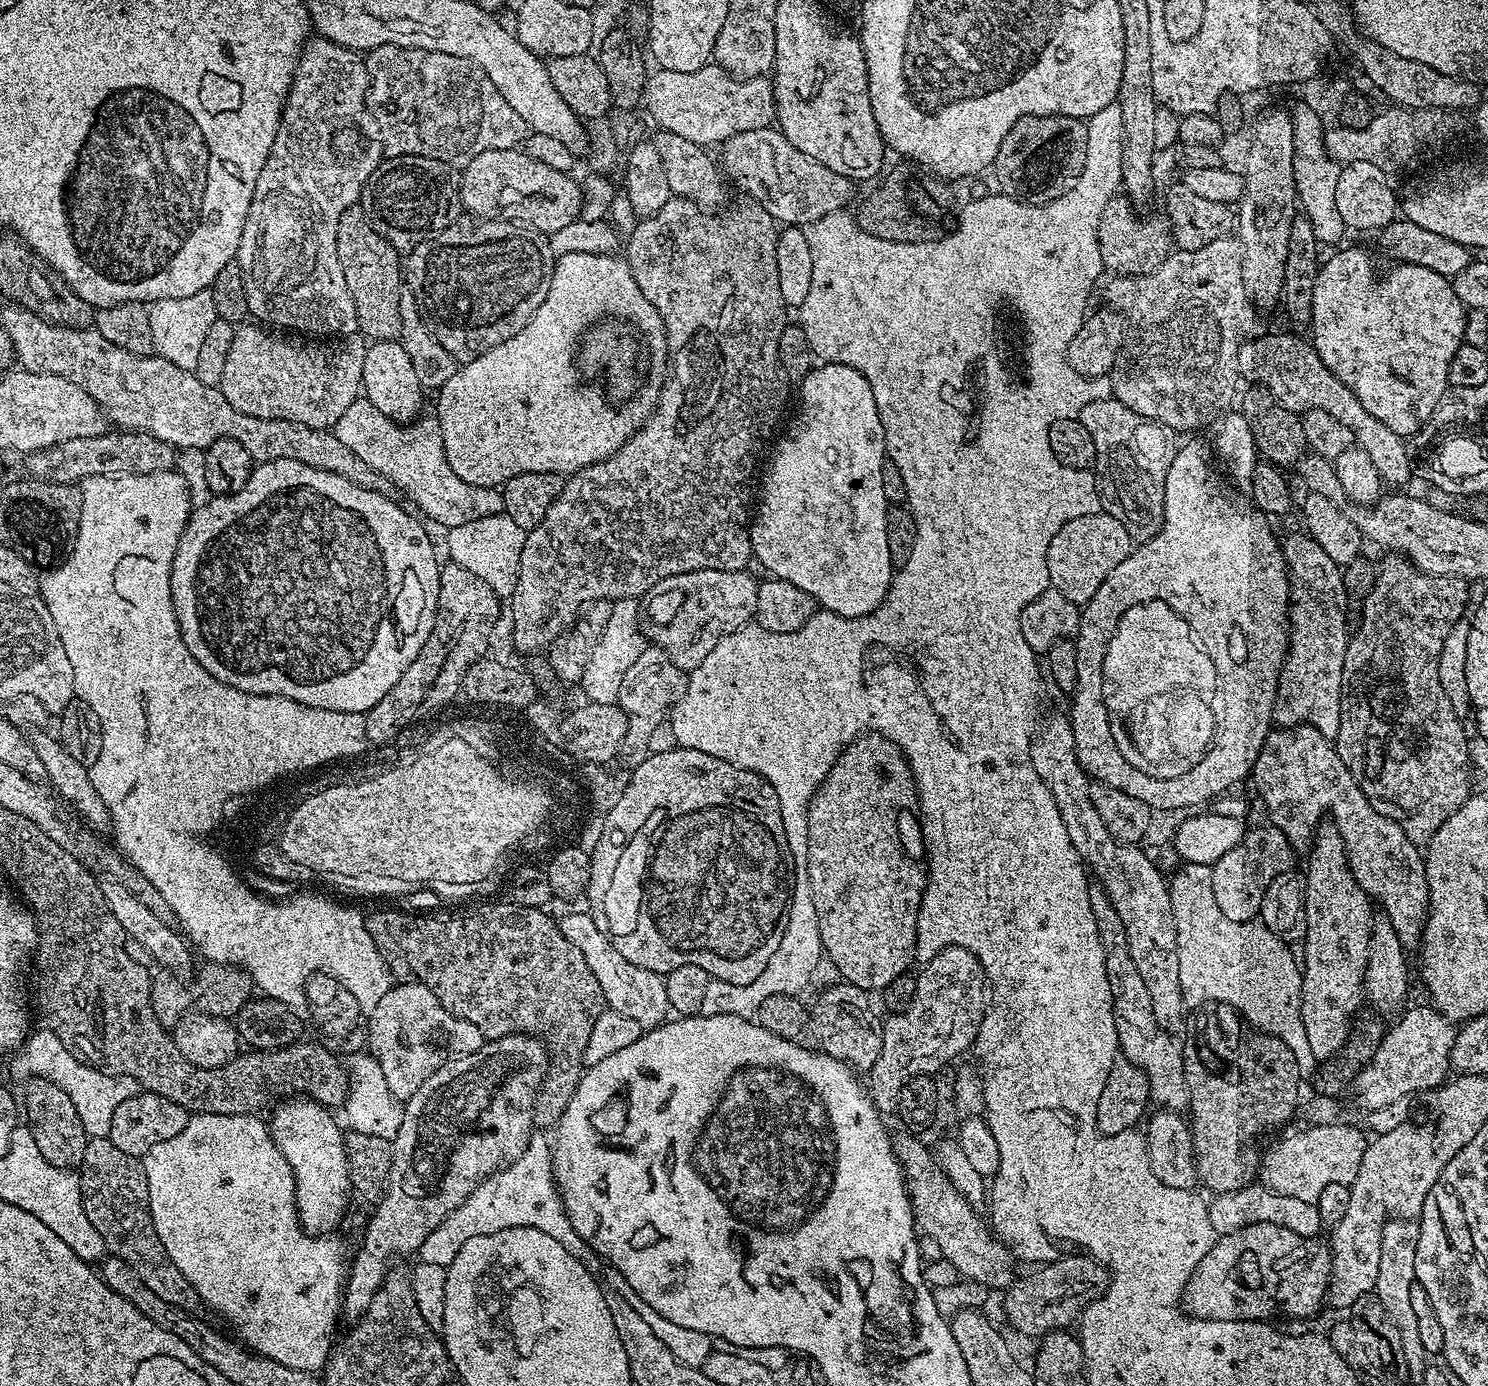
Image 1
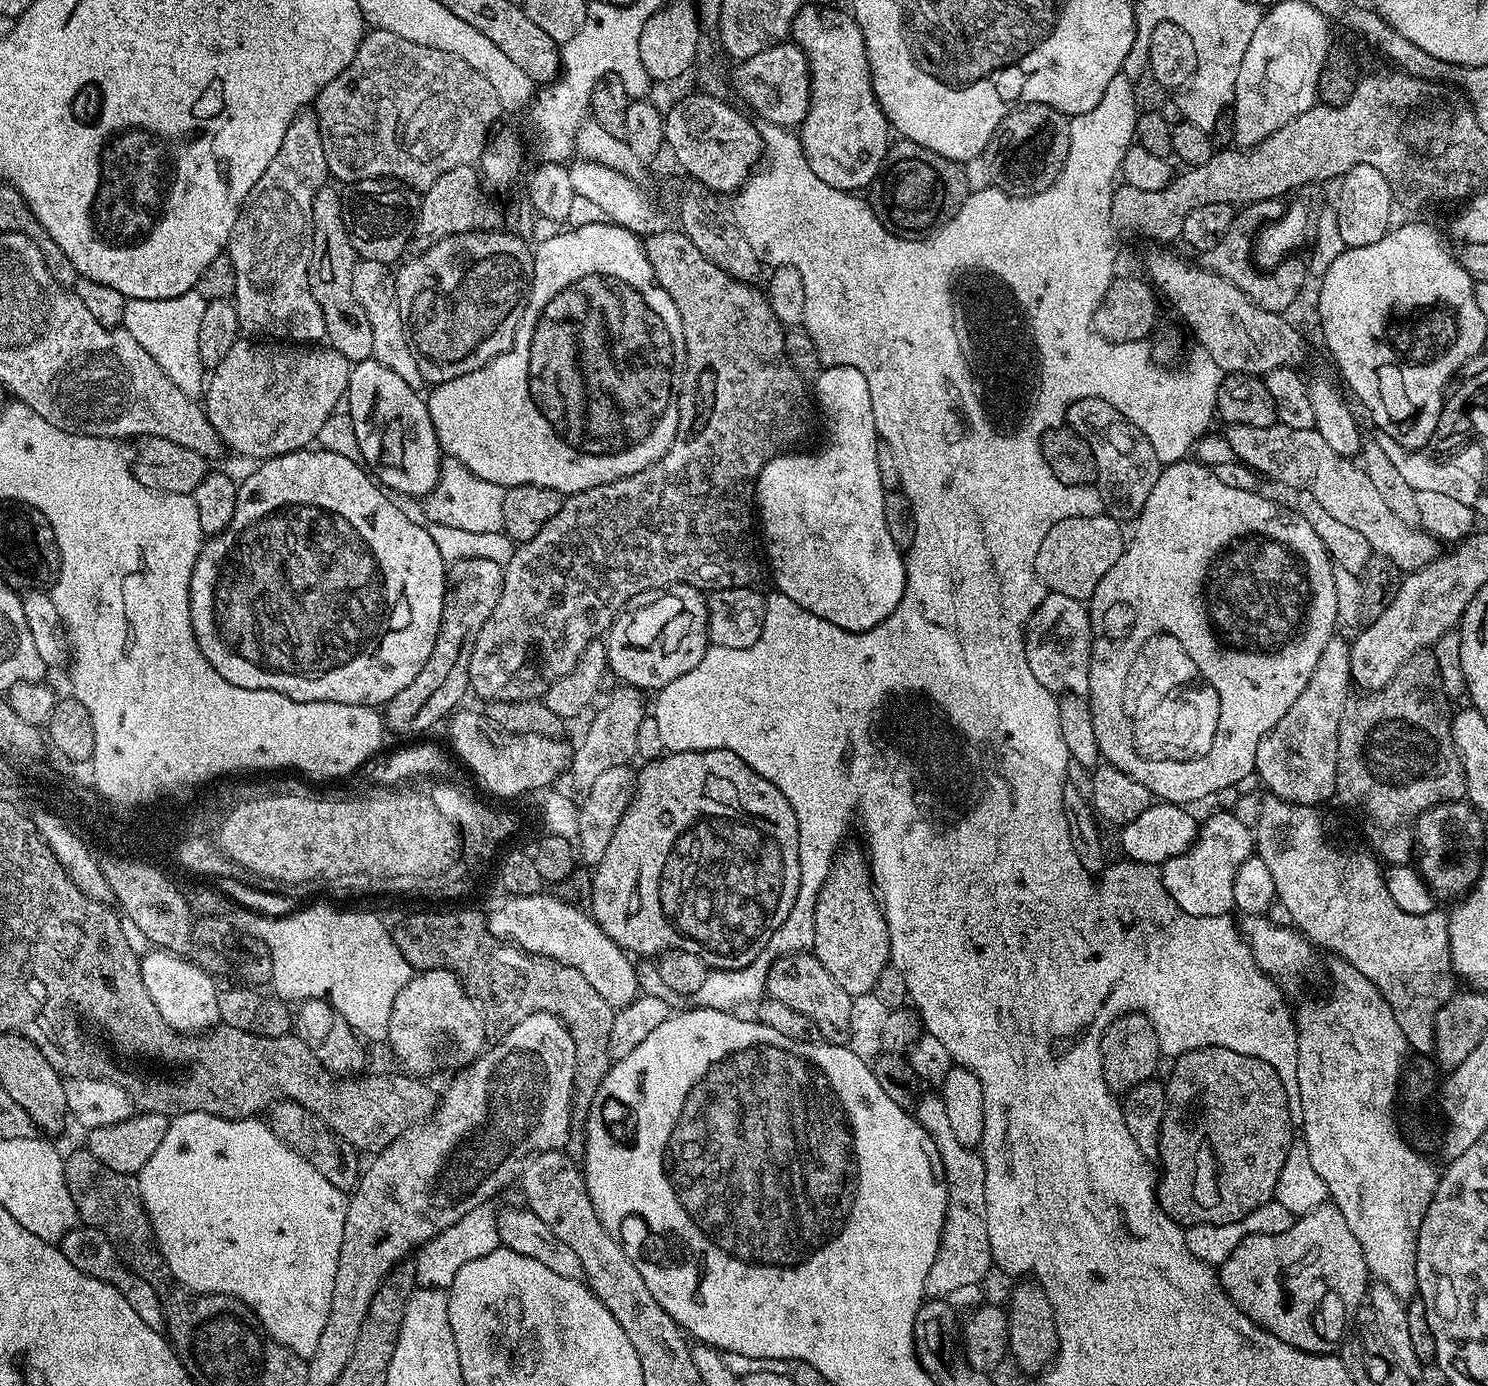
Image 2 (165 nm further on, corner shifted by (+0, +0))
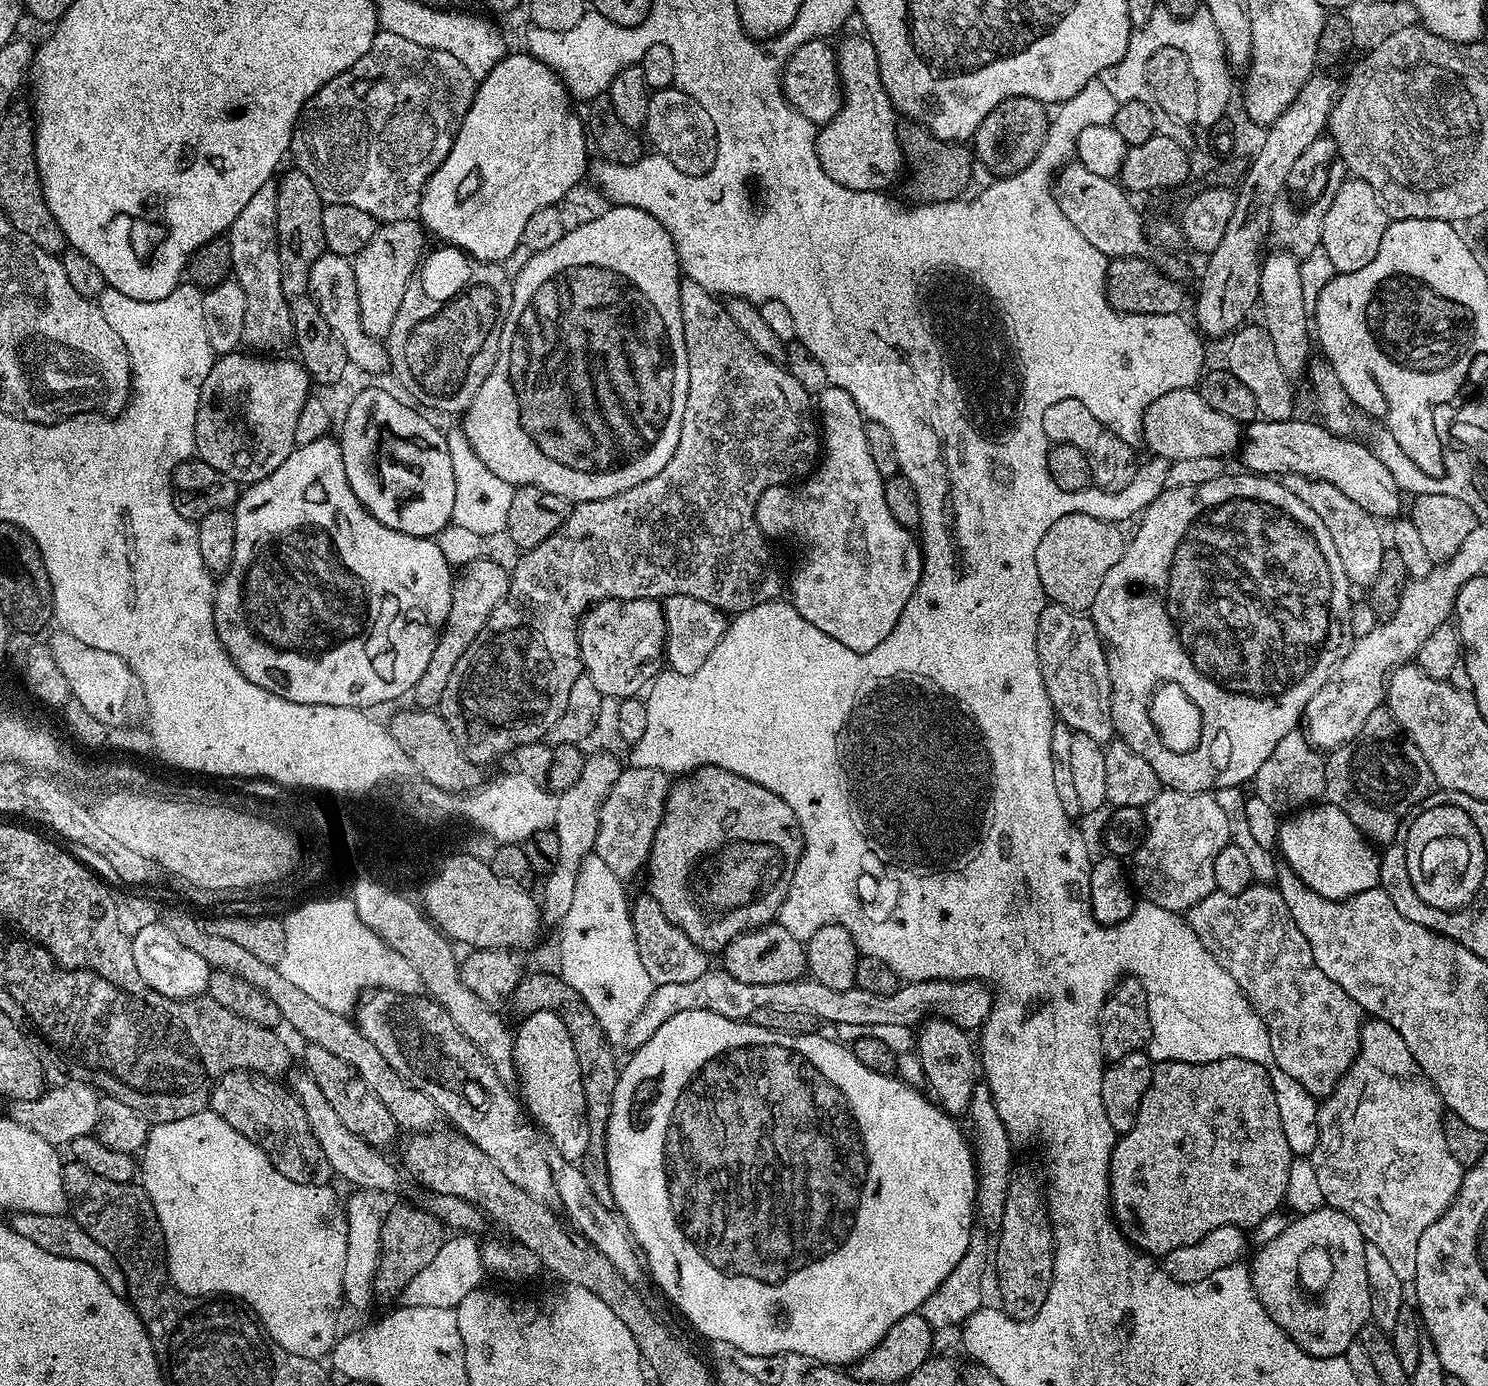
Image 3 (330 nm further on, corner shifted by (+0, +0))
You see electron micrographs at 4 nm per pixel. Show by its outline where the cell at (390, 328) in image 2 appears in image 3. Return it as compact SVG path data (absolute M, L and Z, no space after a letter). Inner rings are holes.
M325 251L308 271L308 295L320 307L322 318L326 318L332 333L342 342L348 355L349 365L353 369L361 368L364 372L387 373L389 371L387 347L377 337L371 336L362 326L356 279L352 269L352 260L349 257Z

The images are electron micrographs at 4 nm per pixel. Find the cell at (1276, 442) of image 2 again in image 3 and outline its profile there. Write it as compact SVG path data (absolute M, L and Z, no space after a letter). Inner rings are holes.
M1196 388L1170 390L1170 394L1162 394L1162 398L1154 398L1144 412L1143 447L1148 447L1164 462L1181 460L1182 458L1210 458L1219 456L1228 458L1235 453L1242 443L1242 424L1234 418L1226 418L1226 414L1218 414L1200 397Z

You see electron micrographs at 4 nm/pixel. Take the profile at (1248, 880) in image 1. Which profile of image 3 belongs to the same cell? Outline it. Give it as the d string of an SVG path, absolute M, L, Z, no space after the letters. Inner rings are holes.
M1164 788L1143 808L1144 830L1134 849L1134 884L1147 903L1187 913L1216 891L1214 858L1230 843L1230 825L1212 792L1179 792Z

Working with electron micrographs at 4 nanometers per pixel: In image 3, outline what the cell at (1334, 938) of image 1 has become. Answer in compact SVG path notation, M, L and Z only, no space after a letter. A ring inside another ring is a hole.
M1365 1019L1355 1062L1344 1071L1336 1089L1319 1101L1316 1113L1318 1142L1310 1149L1310 1159L1314 1174L1318 1174L1325 1205L1354 1218L1365 1241L1382 1250L1398 1278L1415 1281L1418 1238L1422 1238L1426 1226L1446 1214L1462 1186L1466 1168L1450 1154L1450 1146L1446 1146L1444 1101L1394 1026L1384 1020Z

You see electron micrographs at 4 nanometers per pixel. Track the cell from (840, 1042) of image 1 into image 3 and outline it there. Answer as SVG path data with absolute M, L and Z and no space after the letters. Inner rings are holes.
M779 922L764 924L753 932L743 932L724 947L723 971L729 972L738 982L747 984L777 984L805 979L808 970L808 954L805 945L786 926Z

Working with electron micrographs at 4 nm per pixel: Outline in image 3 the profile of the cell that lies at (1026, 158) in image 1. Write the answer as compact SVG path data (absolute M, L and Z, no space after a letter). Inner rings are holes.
M1011 96L998 102L998 106L994 106L994 110L990 110L990 114L986 114L986 118L982 118L978 126L974 137L975 159L979 163L981 160L993 172L993 177L1017 176L1022 170L1026 170L1026 166L1030 166L1030 162L1034 162L1034 158L1042 150L1049 119L1049 109L1041 100Z

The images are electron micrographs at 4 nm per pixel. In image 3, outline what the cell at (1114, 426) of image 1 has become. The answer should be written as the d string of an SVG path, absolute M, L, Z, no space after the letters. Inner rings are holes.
M1062 398L1062 402L1054 402L1054 406L1042 414L1042 430L1052 444L1078 446L1078 450L1086 454L1095 487L1117 492L1127 486L1138 471L1136 456L1132 453L1135 452L1133 445L1104 428L1102 422L1098 422L1098 418L1094 418L1094 414L1074 398Z

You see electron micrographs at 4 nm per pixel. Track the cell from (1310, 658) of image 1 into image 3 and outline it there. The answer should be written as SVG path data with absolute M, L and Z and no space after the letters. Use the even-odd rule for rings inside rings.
M1303 731L1286 734L1286 738L1274 746L1274 754L1270 754L1270 758L1258 766L1254 777L1254 795L1262 798L1262 802L1268 803L1278 814L1288 814L1311 805L1324 796L1324 762L1325 757L1309 744Z

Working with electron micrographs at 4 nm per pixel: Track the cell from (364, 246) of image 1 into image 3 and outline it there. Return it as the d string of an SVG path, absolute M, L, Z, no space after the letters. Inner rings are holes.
M295 166L289 168L289 172L284 177L282 177L283 175L279 177L275 195L276 219L274 223L276 226L276 241L280 247L280 261L284 267L284 273L282 274L282 294L286 298L286 302L292 306L294 348L300 351L301 357L299 356L299 359L302 361L304 369L308 371L309 377L315 383L317 380L320 384L332 384L335 380L343 378L344 371L349 371L348 355L340 339L330 330L326 318L322 318L320 307L308 295L308 271L310 270L310 266L314 266L314 262L320 256L324 255L326 251L324 247L324 231L322 230L322 210L324 209L325 203L320 199L314 182L310 182L310 178L306 178L304 172Z

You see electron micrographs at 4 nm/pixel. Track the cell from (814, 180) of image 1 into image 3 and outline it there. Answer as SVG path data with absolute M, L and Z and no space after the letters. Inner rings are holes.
M678 87L655 89L648 97L648 109L642 125L647 143L657 148L659 155L684 172L689 178L700 176L712 164L716 155L716 131L706 110L694 98L690 98Z

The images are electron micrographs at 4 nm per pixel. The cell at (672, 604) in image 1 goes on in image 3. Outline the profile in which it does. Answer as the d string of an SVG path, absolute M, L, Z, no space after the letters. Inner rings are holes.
M601 600L584 613L580 663L601 697L632 698L643 693L661 671L664 659L664 609L660 600Z

